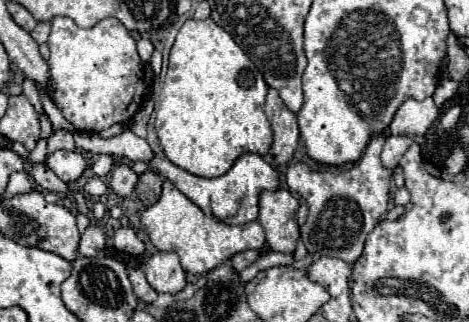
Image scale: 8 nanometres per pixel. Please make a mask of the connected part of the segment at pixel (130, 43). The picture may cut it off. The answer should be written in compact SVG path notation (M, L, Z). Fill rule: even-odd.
M70 17L52 19L52 33L48 37L50 45L50 77L54 85L52 101L64 113L68 121L74 123L78 131L100 131L114 123L128 123L146 95L146 83L142 73L142 61L136 51L136 41L130 37L128 29L114 17L98 21L90 29L80 29Z

